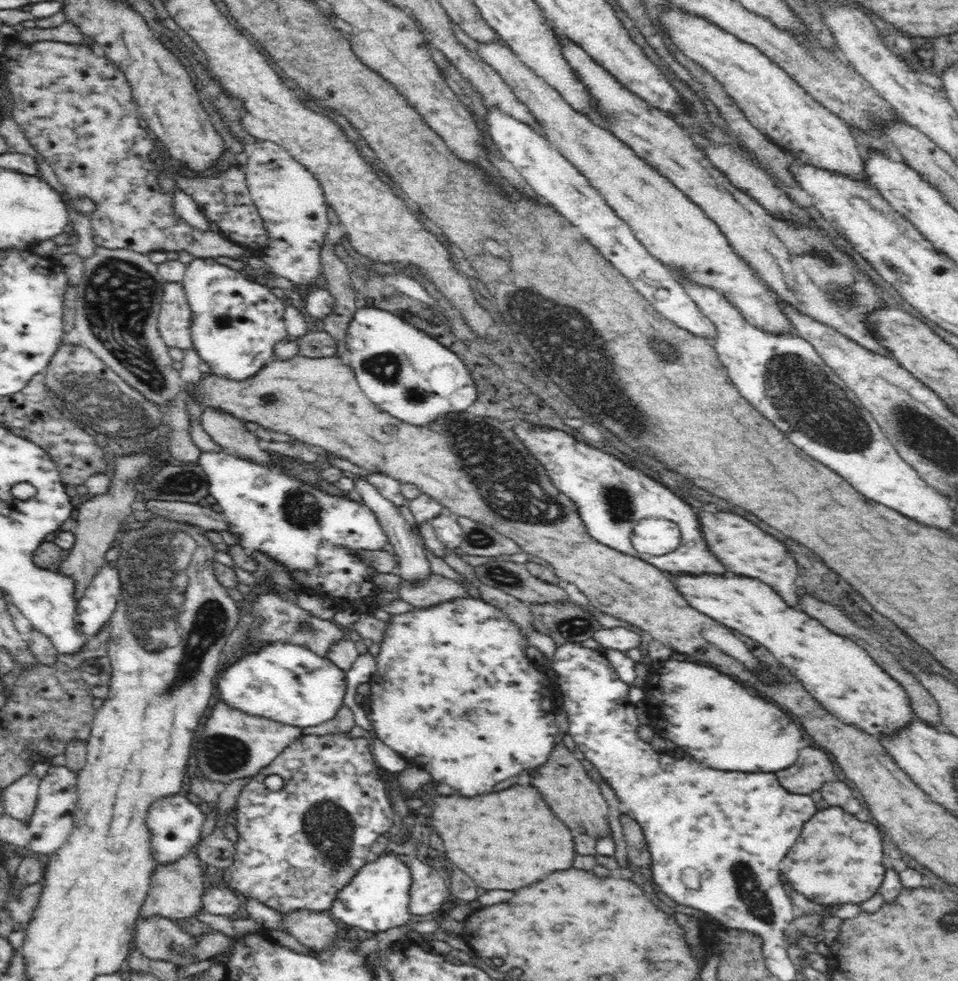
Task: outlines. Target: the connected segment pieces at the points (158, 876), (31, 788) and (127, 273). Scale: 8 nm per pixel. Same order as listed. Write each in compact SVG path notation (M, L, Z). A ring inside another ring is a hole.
M194 844L188 854L176 862L168 862L168 864L162 864L154 870L154 876L152 876L152 886L150 886L150 892L146 894L146 900L142 904L142 910L140 910L140 916L146 918L146 916L162 916L166 920L178 920L178 918L188 918L188 916L196 916L204 904L202 904L202 896L204 896L204 882L206 882L206 876L204 876L204 870L202 870L202 864L198 860L198 844Z
M26 776L10 784L6 790L2 790L2 804L6 808L6 814L26 824L36 810L38 792L40 780L36 776Z
M96 248L92 256L84 258L82 280L76 286L76 320L74 334L82 348L94 352L108 368L112 368L126 384L142 392L142 396L158 406L168 406L174 398L182 394L180 372L172 370L168 344L158 332L158 312L162 306L162 292L166 280L162 278L158 264L152 264L148 254L132 250L110 250Z

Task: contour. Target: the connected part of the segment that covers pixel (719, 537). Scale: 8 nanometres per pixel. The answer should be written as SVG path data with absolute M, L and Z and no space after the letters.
M700 512L700 524L704 540L708 542L710 550L716 554L716 558L734 574L738 576L750 576L758 578L766 584L770 584L792 608L800 606L800 594L798 594L798 562L786 552L786 548L772 536L764 534L760 528L750 524L748 520L734 516L734 514L710 514Z

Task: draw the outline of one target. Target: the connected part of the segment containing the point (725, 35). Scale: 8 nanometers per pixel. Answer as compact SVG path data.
M670 10L662 14L662 22L672 36L674 48L680 46L680 52L704 68L714 80L718 80L740 110L748 116L754 128L770 138L776 146L796 158L800 164L810 164L828 172L842 174L842 178L854 178L854 182L866 182L866 186L876 188L868 174L866 164L862 162L862 152L854 140L850 126L814 102L814 98L784 70L774 66L774 62L762 56L762 50L740 42L730 32L710 24L708 20L692 14L680 14Z

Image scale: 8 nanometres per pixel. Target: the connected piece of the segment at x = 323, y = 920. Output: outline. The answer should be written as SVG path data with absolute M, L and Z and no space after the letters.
M294 910L282 914L282 918L286 932L296 936L300 944L310 946L314 950L322 952L322 948L330 948L326 944L334 944L334 940L338 940L338 928L328 912Z

